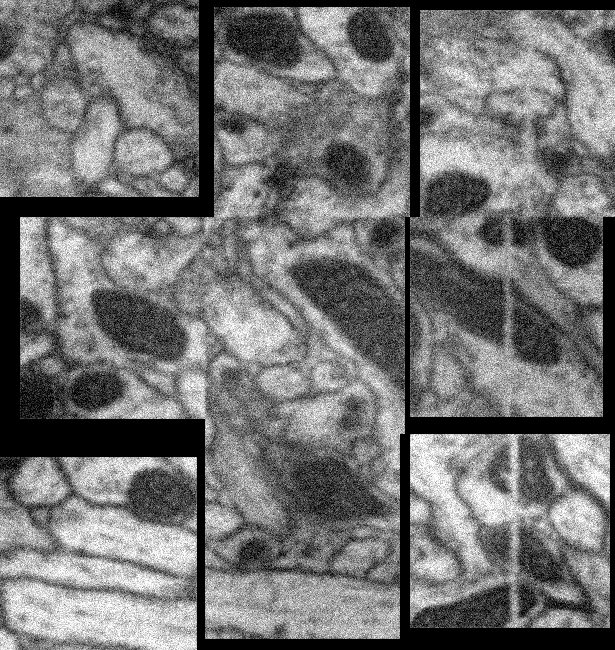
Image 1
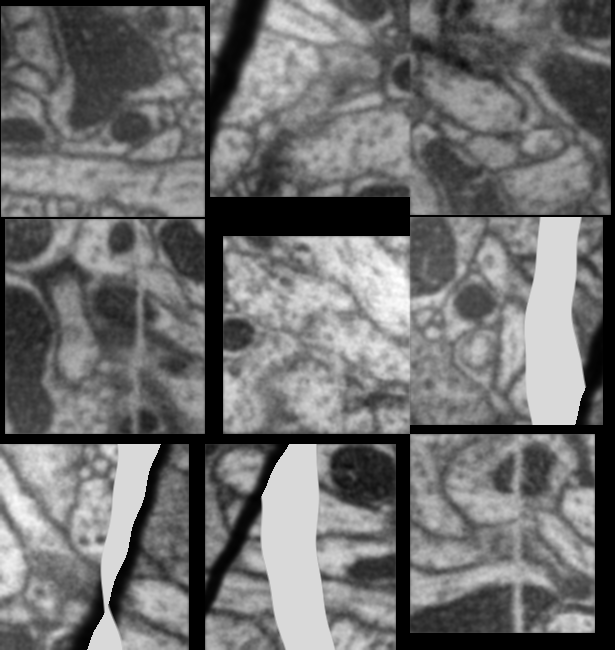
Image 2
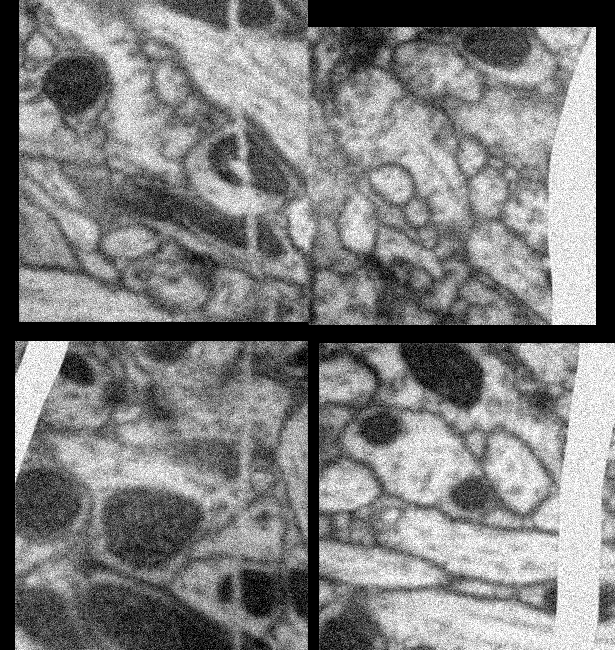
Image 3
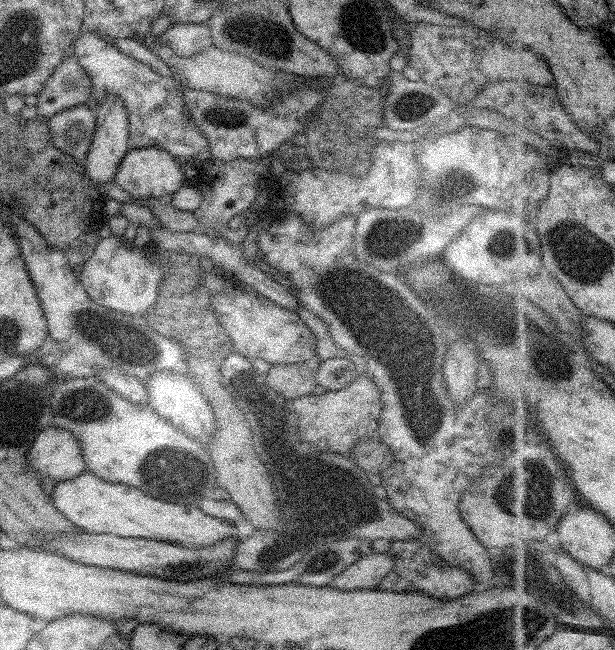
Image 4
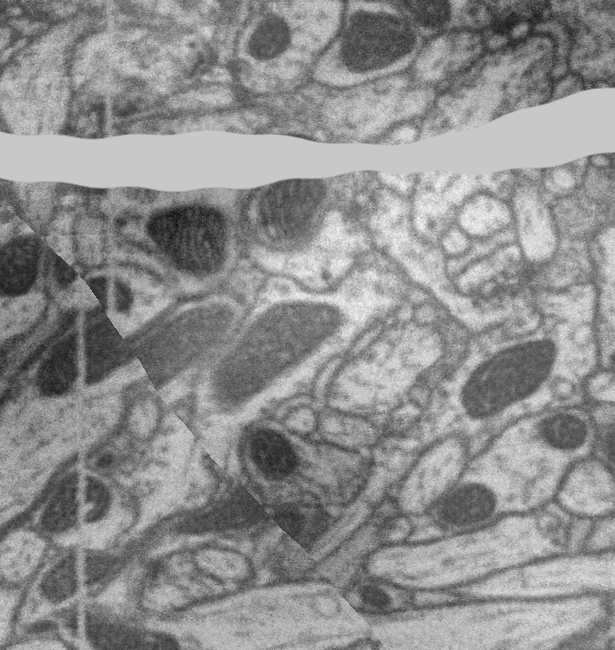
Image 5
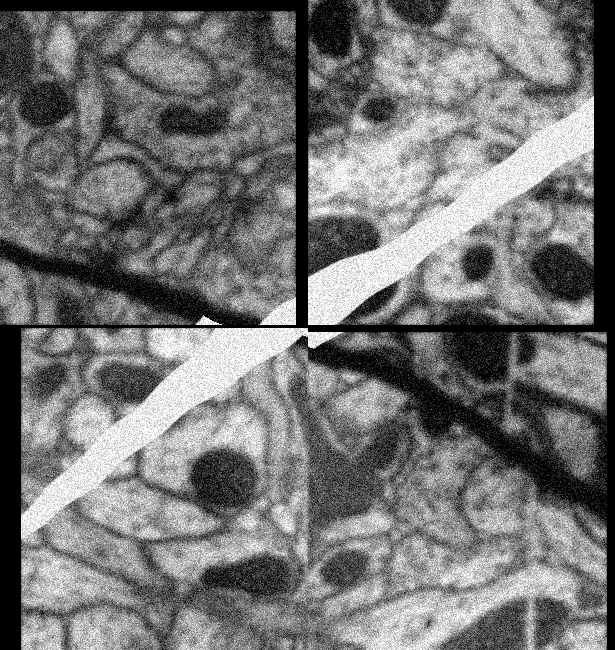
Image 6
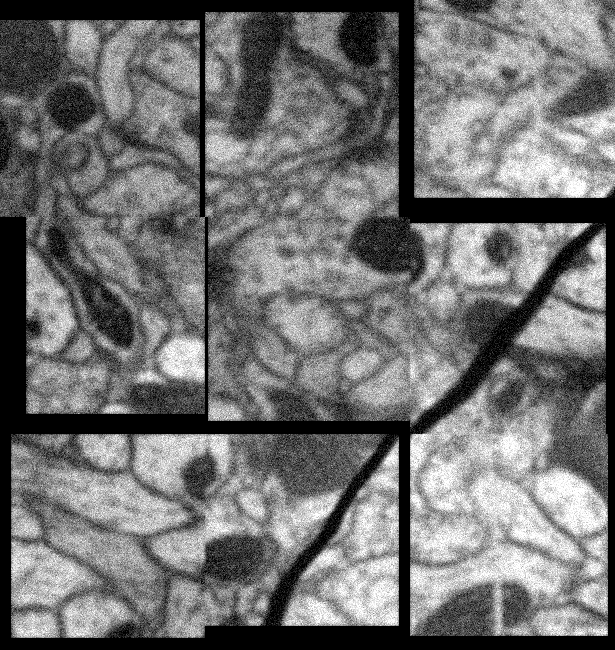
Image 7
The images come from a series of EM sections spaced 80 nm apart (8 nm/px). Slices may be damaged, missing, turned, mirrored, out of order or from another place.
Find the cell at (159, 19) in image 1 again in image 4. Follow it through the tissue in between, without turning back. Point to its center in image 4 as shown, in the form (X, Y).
(185, 40)

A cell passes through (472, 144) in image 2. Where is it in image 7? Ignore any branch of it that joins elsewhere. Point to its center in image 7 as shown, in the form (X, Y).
(316, 374)

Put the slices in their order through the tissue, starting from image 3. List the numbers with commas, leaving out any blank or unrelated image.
3, 5, 1, 4, 2, 6, 7

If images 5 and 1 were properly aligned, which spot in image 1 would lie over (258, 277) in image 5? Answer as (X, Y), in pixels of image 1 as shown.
(368, 227)

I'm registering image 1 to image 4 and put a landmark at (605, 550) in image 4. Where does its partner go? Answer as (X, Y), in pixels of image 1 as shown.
(600, 527)

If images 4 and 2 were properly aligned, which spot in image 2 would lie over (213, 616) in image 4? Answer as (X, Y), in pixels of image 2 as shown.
(33, 181)

